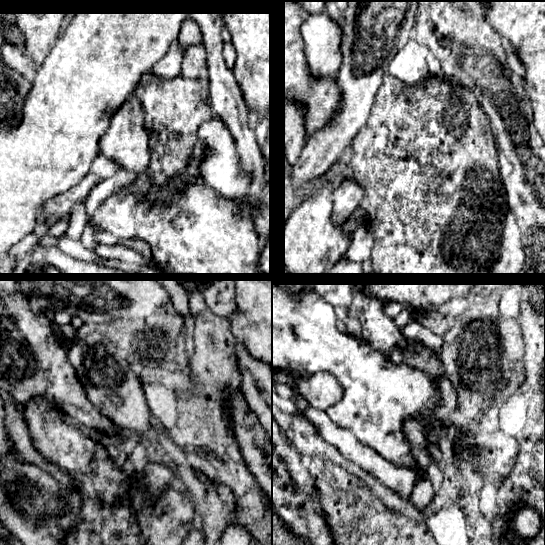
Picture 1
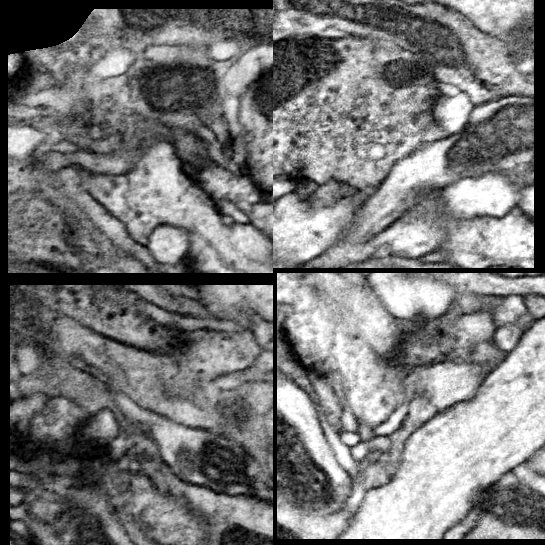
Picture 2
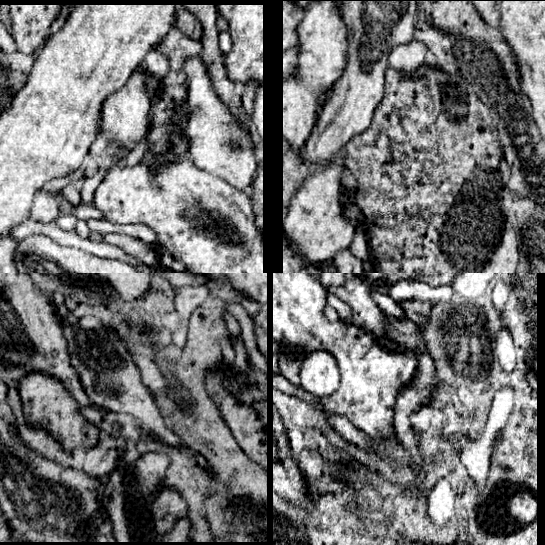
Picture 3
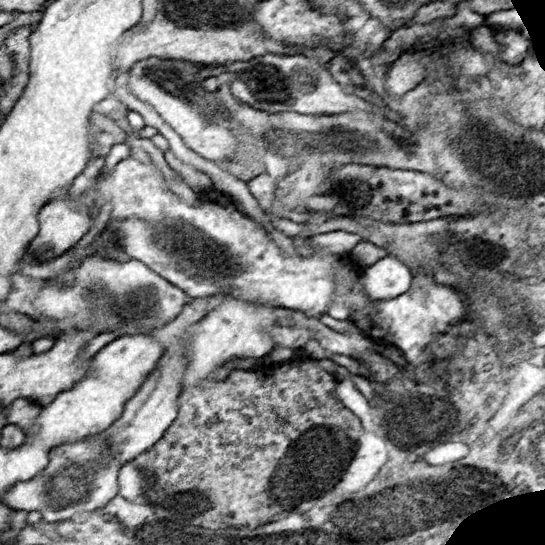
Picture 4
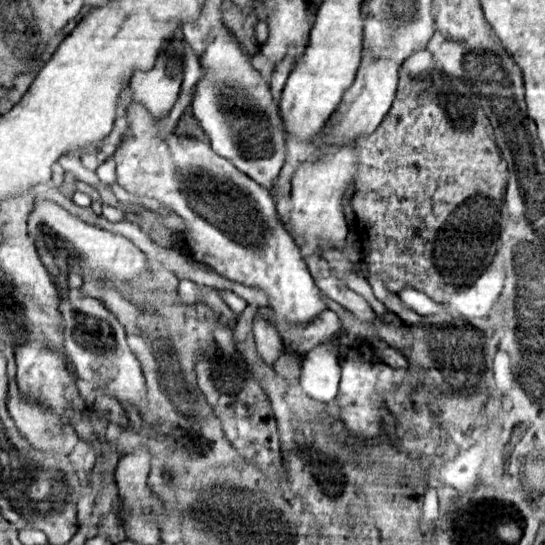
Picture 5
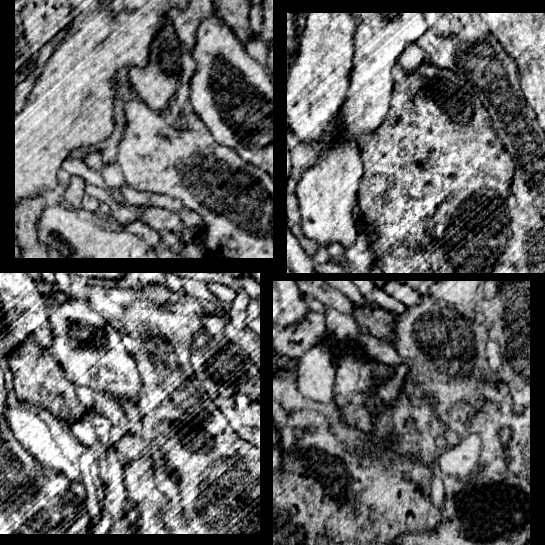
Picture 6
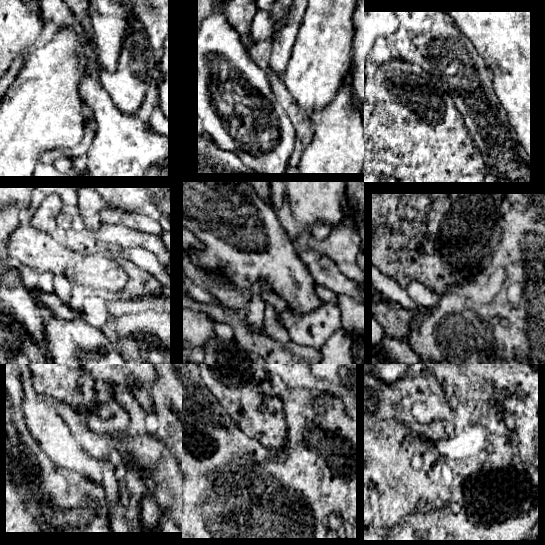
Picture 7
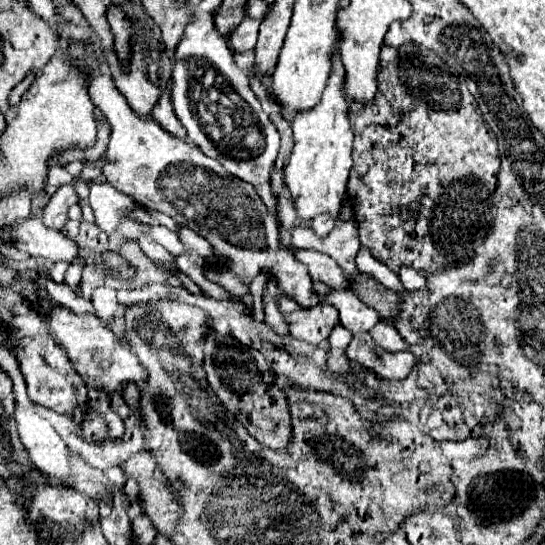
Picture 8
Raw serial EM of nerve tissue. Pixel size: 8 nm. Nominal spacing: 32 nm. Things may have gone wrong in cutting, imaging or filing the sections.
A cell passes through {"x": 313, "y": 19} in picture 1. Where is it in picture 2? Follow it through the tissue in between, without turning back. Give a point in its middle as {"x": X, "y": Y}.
{"x": 490, "y": 193}

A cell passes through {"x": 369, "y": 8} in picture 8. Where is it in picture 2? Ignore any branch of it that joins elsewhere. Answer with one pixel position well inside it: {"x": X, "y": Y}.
{"x": 511, "y": 131}

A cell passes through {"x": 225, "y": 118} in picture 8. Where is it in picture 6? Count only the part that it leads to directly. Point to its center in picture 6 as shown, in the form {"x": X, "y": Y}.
{"x": 232, "y": 92}

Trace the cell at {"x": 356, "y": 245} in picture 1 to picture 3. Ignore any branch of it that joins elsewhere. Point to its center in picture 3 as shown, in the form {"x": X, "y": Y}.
{"x": 360, "y": 247}

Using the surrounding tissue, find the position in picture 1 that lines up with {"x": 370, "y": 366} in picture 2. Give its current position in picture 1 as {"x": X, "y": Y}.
{"x": 156, "y": 207}

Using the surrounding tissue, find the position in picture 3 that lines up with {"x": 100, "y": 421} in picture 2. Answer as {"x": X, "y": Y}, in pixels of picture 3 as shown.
{"x": 158, "y": 468}

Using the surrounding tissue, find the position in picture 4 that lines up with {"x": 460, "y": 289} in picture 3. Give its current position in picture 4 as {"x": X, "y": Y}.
{"x": 374, "y": 440}

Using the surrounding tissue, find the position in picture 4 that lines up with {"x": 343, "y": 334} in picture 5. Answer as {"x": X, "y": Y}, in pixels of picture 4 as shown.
{"x": 354, "y": 317}

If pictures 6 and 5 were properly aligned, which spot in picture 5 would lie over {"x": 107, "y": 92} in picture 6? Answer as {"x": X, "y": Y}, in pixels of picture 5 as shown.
{"x": 110, "y": 90}

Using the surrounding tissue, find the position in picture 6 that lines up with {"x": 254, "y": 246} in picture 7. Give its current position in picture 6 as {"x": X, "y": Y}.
{"x": 268, "y": 231}

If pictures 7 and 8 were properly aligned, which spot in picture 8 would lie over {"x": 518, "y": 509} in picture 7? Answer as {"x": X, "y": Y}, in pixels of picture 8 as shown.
{"x": 525, "y": 514}

